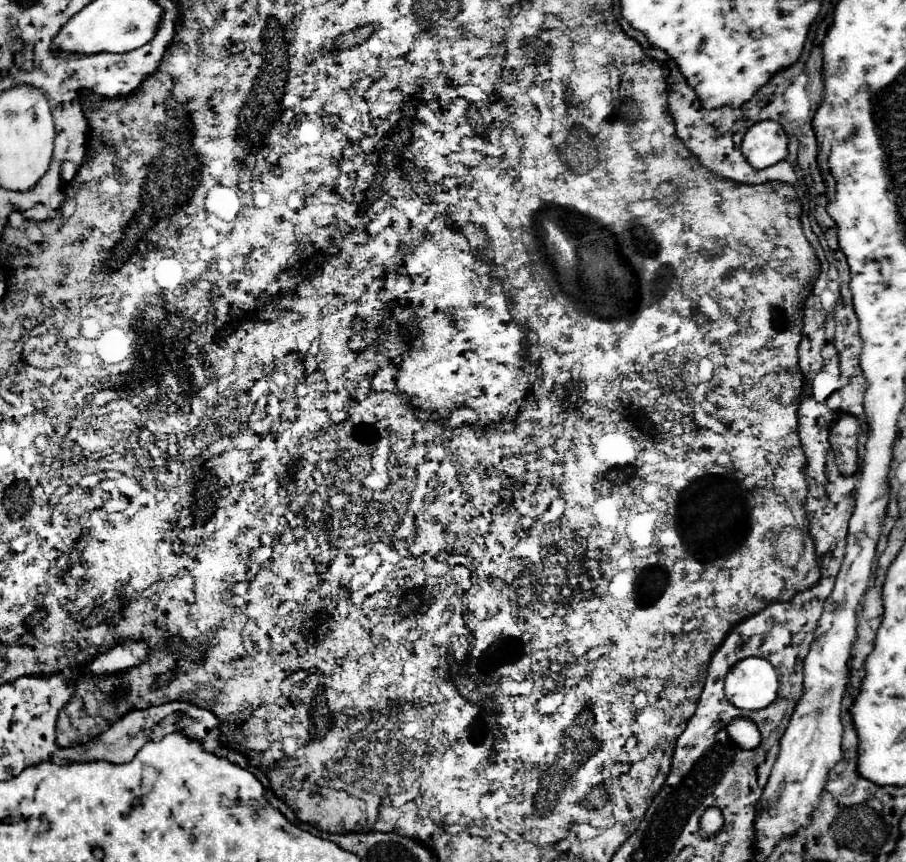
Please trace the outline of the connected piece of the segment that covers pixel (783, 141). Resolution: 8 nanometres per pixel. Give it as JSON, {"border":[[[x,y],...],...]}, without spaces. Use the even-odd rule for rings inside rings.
{"border":[[[777,121],[755,123],[745,133],[741,151],[755,169],[771,167],[787,157],[787,135]]]}

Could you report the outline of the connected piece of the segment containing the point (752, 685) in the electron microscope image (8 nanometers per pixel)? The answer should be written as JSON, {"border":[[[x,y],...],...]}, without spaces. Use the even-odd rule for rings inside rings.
{"border":[[[747,657],[737,661],[725,677],[725,695],[739,709],[763,709],[775,701],[777,673],[767,659]]]}

